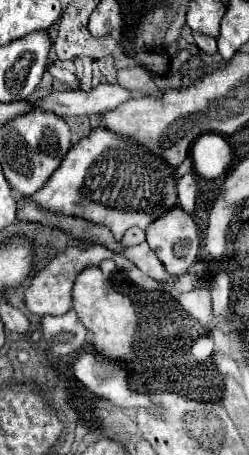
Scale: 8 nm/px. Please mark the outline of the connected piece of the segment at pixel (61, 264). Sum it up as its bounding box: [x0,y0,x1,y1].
[24,245,112,315]

